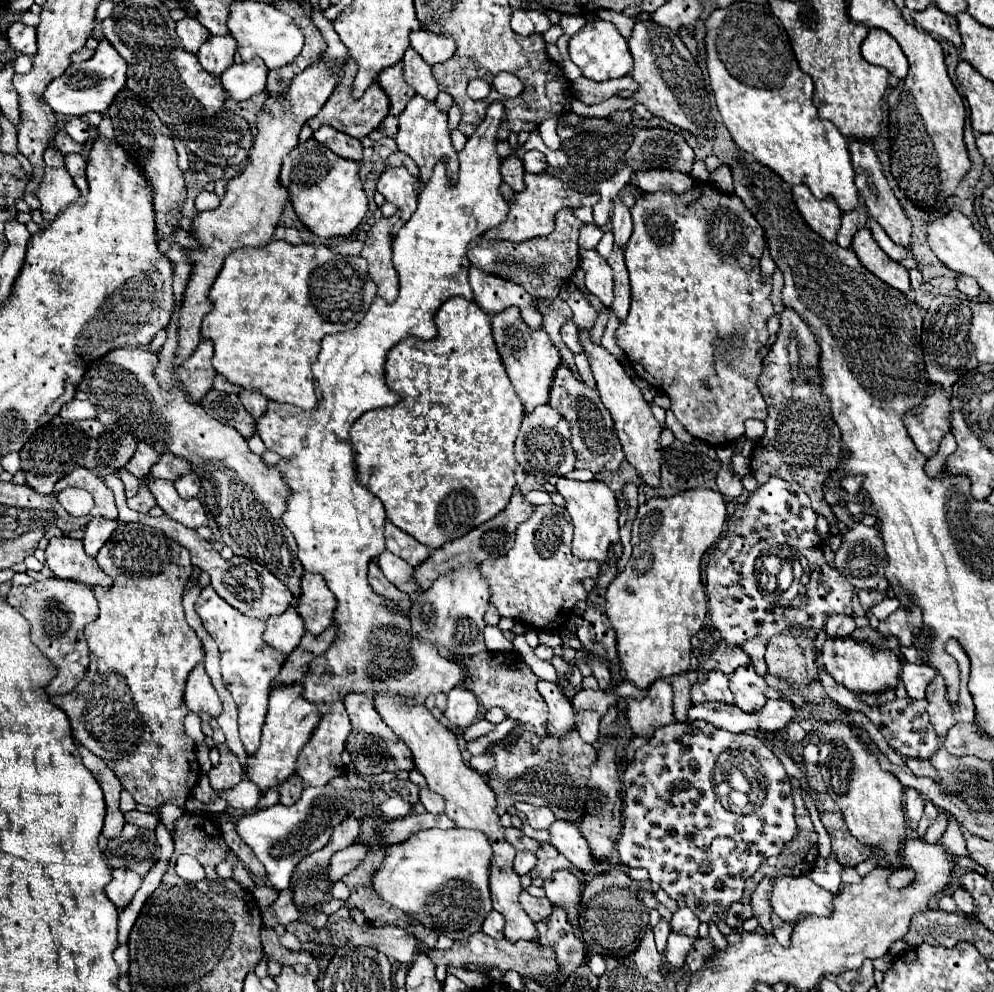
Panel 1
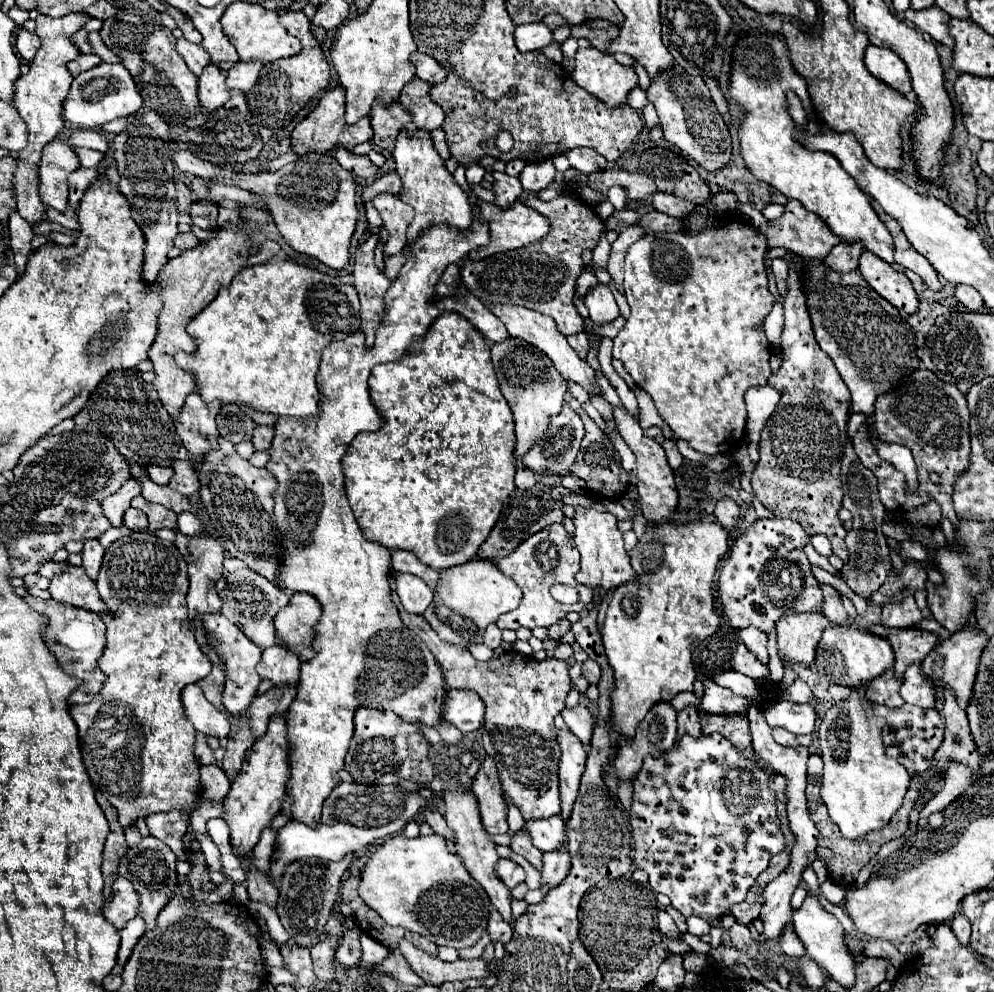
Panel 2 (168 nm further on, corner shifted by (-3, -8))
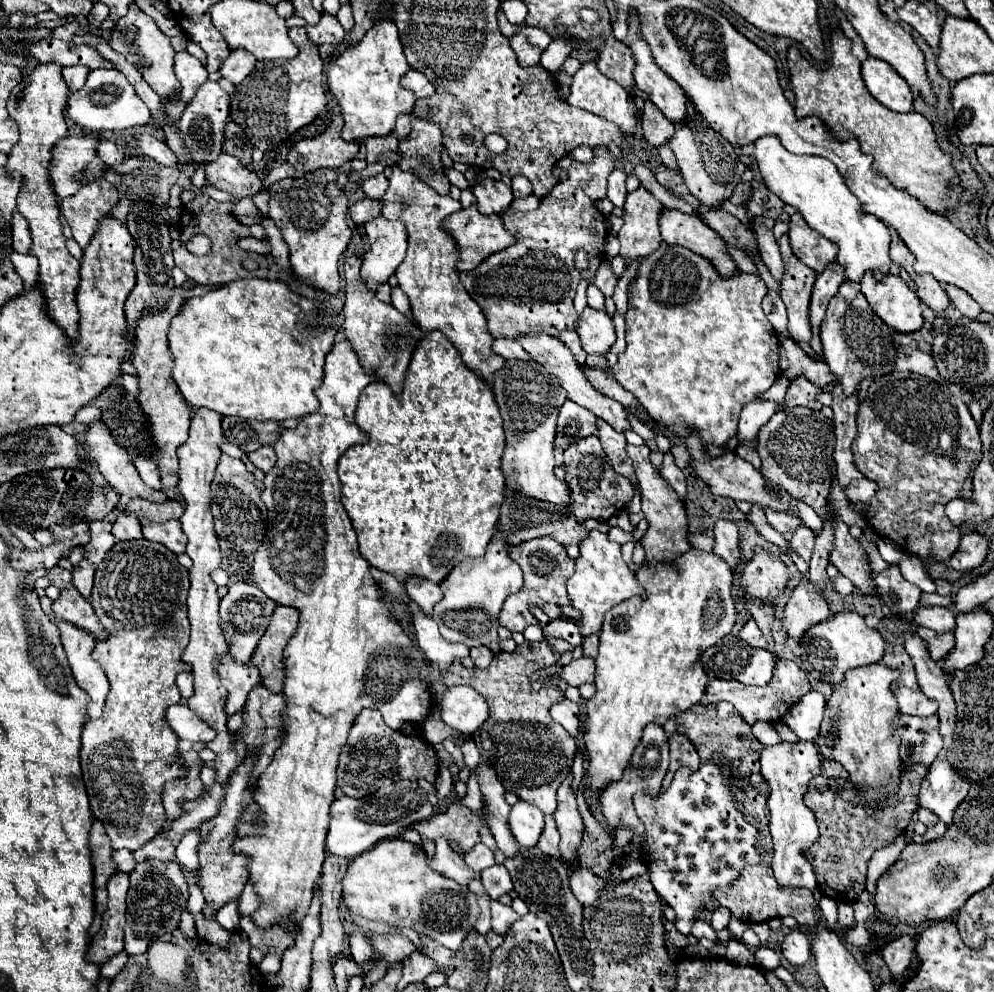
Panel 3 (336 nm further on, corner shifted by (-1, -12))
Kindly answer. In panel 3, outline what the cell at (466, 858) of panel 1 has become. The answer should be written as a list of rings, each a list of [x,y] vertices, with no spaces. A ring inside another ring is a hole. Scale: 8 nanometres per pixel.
[[[388,838],[356,856],[344,874],[344,904],[350,914],[382,920],[398,928],[412,928],[438,944],[458,952],[480,916],[476,894],[468,886],[430,868],[426,852],[402,838]]]

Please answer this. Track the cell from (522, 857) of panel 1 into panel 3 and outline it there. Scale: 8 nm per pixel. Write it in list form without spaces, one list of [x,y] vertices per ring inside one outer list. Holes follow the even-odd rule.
[[[494,864],[482,870],[482,884],[488,890],[492,900],[498,900],[502,894],[510,894],[514,890],[506,866],[500,866],[500,864]]]

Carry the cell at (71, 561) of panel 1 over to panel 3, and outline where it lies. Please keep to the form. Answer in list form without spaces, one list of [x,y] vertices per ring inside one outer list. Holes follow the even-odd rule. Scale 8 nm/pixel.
[[[74,586],[60,592],[60,596],[52,604],[52,612],[54,612],[56,618],[72,622],[72,624],[76,624],[78,628],[84,628],[86,632],[90,632],[96,638],[108,636],[108,630],[100,624],[92,604],[86,598],[82,598],[80,592]]]

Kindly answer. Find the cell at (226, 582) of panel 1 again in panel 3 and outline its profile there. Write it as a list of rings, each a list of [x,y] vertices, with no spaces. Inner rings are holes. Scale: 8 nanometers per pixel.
[[[238,580],[228,588],[228,594],[220,600],[220,620],[222,620],[222,630],[226,632],[226,642],[230,646],[230,652],[232,656],[236,656],[236,660],[248,662],[252,658],[260,636],[266,632],[270,624],[270,616],[276,606],[278,604],[272,598],[264,596],[260,588],[246,584],[244,580]]]

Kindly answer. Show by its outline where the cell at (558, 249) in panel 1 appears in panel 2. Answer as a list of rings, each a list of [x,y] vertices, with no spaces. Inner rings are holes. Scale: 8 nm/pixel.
[[[572,192],[560,194],[550,202],[538,200],[536,194],[524,194],[522,200],[550,220],[550,234],[546,234],[536,244],[494,254],[478,262],[466,258],[460,268],[462,282],[480,302],[518,304],[554,318],[558,330],[566,336],[578,334],[584,330],[584,320],[574,308],[572,298],[576,280],[584,272],[582,252],[596,248],[602,232],[606,230],[604,222],[596,216],[590,204],[586,204]]]

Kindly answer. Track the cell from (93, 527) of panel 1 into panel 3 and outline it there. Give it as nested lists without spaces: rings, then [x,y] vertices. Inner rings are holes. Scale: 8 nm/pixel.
[[[80,560],[74,570],[72,570],[72,584],[78,588],[78,592],[84,596],[84,598],[90,598],[90,592],[92,592],[92,584],[94,584],[94,564],[90,560]]]

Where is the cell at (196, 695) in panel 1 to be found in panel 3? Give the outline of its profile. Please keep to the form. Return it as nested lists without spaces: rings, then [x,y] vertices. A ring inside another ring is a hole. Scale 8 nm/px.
[[[172,704],[166,710],[166,720],[180,738],[190,740],[194,744],[212,742],[216,738],[216,732],[212,732],[212,728],[184,704]]]

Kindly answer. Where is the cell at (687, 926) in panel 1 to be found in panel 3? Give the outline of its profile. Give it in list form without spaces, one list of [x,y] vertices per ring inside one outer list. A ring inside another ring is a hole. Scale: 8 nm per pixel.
[[[696,920],[694,922],[694,926],[692,926],[692,932],[690,932],[692,936],[696,936],[696,938],[708,938],[708,940],[716,940],[716,930],[706,922],[706,920]]]

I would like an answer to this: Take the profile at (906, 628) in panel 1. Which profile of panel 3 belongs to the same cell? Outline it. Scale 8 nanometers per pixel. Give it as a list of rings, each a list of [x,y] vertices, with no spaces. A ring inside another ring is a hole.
[[[892,564],[888,570],[874,576],[876,588],[880,592],[880,598],[884,606],[890,610],[892,616],[904,616],[912,614],[918,608],[918,600],[922,590],[914,584],[910,584],[898,570],[896,564]]]

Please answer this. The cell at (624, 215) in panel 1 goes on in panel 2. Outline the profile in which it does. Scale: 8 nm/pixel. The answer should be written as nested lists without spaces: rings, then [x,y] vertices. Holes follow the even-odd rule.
[[[612,186],[612,188],[608,190],[608,200],[610,200],[618,210],[622,210],[624,204],[626,204],[626,190],[620,188],[620,186]]]

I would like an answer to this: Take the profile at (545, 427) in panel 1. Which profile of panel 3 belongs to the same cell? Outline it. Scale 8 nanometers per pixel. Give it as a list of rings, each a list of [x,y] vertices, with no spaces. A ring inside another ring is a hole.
[[[566,400],[564,406],[560,408],[560,414],[558,414],[554,448],[566,450],[570,444],[574,444],[590,434],[598,434],[596,416],[590,410],[578,406],[576,402]]]

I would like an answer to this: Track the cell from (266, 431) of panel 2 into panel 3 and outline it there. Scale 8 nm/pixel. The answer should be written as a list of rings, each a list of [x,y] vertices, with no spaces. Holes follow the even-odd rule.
[[[260,446],[256,452],[250,452],[250,454],[248,454],[248,460],[250,460],[256,468],[268,472],[268,470],[276,464],[276,454],[274,454],[274,448],[272,448],[272,446]]]

